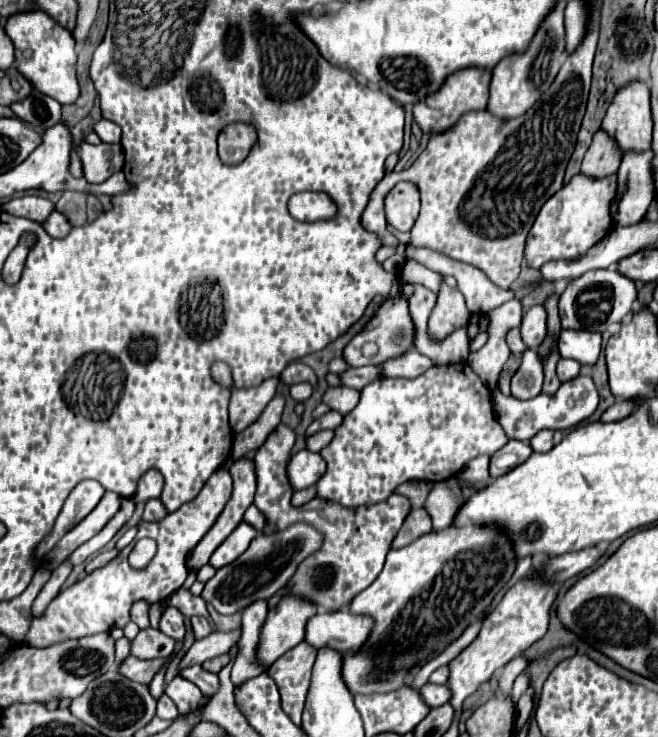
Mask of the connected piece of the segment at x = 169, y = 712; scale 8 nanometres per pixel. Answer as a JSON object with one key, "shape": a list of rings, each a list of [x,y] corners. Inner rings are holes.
{"shape":[[[162,695],[160,697],[160,701],[158,701],[158,713],[156,713],[160,719],[168,719],[168,721],[172,721],[172,719],[176,719],[180,713],[178,713],[178,709],[174,707],[174,703],[172,703],[172,699],[168,697],[168,695]]]}

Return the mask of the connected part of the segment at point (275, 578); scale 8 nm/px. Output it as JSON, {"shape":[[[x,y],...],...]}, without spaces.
{"shape":[[[292,523],[284,531],[276,531],[272,535],[258,535],[246,553],[240,555],[238,561],[230,563],[230,567],[222,567],[216,575],[204,585],[202,599],[212,603],[214,609],[222,615],[242,613],[254,601],[268,601],[278,591],[282,591],[288,581],[294,577],[298,565],[316,553],[322,547],[322,533],[314,529],[310,523]]]}

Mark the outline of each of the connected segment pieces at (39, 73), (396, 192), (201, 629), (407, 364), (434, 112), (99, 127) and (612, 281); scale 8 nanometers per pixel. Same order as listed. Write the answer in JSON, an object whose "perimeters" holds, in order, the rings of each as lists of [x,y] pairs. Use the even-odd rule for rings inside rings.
{"perimeters":[[[[26,11],[8,17],[6,33],[16,49],[18,71],[34,83],[34,87],[62,105],[72,105],[80,95],[80,85],[76,79],[76,41],[66,27],[56,23],[44,11]]],[[[400,181],[386,197],[386,219],[396,231],[410,231],[420,211],[418,187],[412,181]]],[[[192,617],[192,627],[194,627],[194,633],[196,633],[196,639],[202,639],[202,637],[212,633],[212,627],[210,627],[206,617]]],[[[412,349],[398,359],[390,359],[390,363],[384,363],[380,369],[386,377],[408,377],[408,379],[412,379],[412,377],[422,375],[424,371],[428,371],[434,365],[436,363],[430,357]]],[[[468,67],[464,71],[452,73],[436,93],[428,95],[426,99],[422,99],[414,105],[414,121],[420,125],[422,131],[440,133],[440,131],[452,127],[456,123],[456,119],[460,119],[460,115],[464,115],[466,111],[486,109],[490,79],[492,79],[492,71],[478,69],[478,67]]],[[[106,119],[96,121],[94,131],[104,143],[120,143],[120,127],[112,121],[106,121]]],[[[588,271],[586,275],[572,279],[566,291],[560,295],[560,317],[564,329],[586,329],[586,331],[606,331],[612,323],[624,321],[634,307],[636,285],[618,271]]]]}

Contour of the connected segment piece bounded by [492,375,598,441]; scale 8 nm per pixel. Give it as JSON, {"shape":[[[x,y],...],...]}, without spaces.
{"shape":[[[578,375],[570,381],[564,381],[556,395],[538,395],[528,401],[514,399],[512,395],[502,395],[502,391],[492,389],[492,407],[498,423],[502,425],[508,439],[530,441],[542,429],[570,429],[580,421],[588,419],[598,407],[598,391],[590,375]]]}

